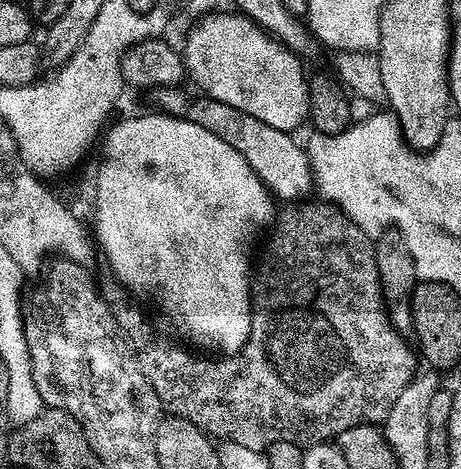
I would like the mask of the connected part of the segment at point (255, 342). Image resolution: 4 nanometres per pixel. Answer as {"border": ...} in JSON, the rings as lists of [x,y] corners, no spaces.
{"border":[[[301,205],[286,206],[289,208],[282,215],[280,212],[276,216],[271,227],[273,236],[270,237],[269,244],[266,245],[265,252],[261,255],[261,260],[258,263],[256,260],[255,270],[251,275],[251,306],[249,309],[251,333],[247,337],[243,349],[235,352],[234,355],[216,357],[217,359],[204,359],[203,356],[192,355],[191,352],[184,351],[181,347],[164,347],[160,337],[153,332],[152,325],[145,320],[144,313],[139,308],[133,307],[134,300],[131,298],[129,290],[122,283],[109,277],[106,278],[106,283],[102,282],[99,287],[107,309],[111,309],[117,322],[117,328],[120,329],[124,339],[131,344],[133,353],[137,357],[139,369],[143,373],[143,377],[147,377],[147,381],[155,389],[162,408],[169,415],[177,415],[181,419],[191,421],[200,431],[205,432],[210,437],[216,437],[218,440],[228,441],[235,445],[247,445],[247,449],[255,449],[259,452],[264,452],[265,448],[271,446],[275,441],[291,441],[302,445],[323,443],[341,435],[343,429],[351,429],[355,425],[363,425],[364,423],[384,424],[391,405],[395,405],[395,397],[399,397],[399,393],[403,393],[403,389],[407,389],[407,385],[418,370],[417,363],[419,364],[418,356],[414,354],[411,347],[411,352],[409,352],[408,345],[404,343],[406,340],[389,321],[385,303],[381,297],[380,282],[377,279],[376,257],[374,248],[371,246],[370,236],[359,230],[348,217],[341,214],[340,210],[324,211],[321,207],[297,206]]]}

